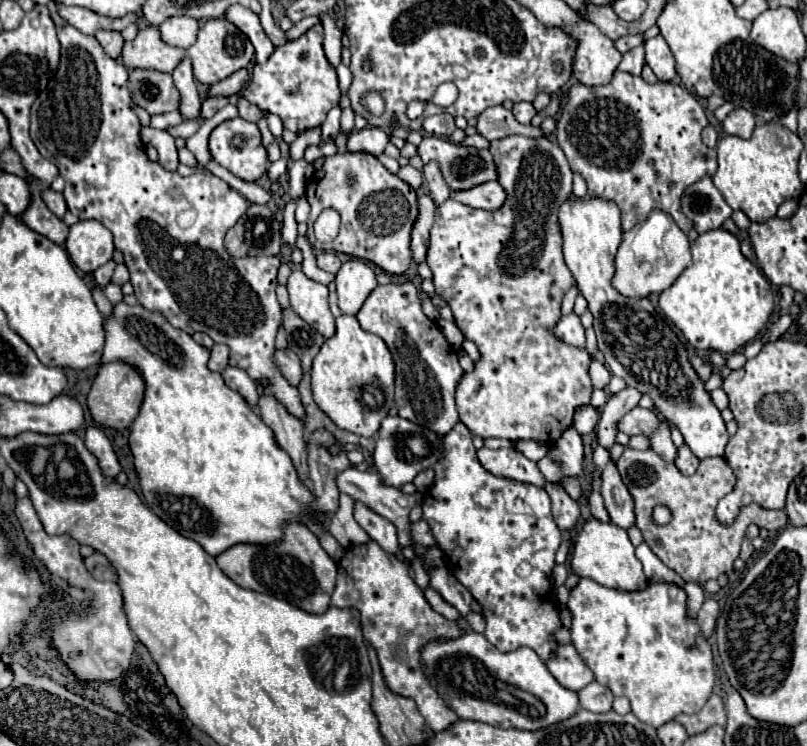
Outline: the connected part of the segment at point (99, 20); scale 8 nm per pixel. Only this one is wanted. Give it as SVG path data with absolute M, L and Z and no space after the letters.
M57 2L57 10L59 10L59 16L63 20L67 20L67 24L75 26L83 34L95 34L97 30L117 30L117 32L121 32L129 24L139 20L137 14L131 14L131 16L125 16L125 18L119 18L119 20L111 20L107 16L95 14L93 10L87 10L87 8L81 8L81 6L67 6L67 4L59 4L59 2Z

